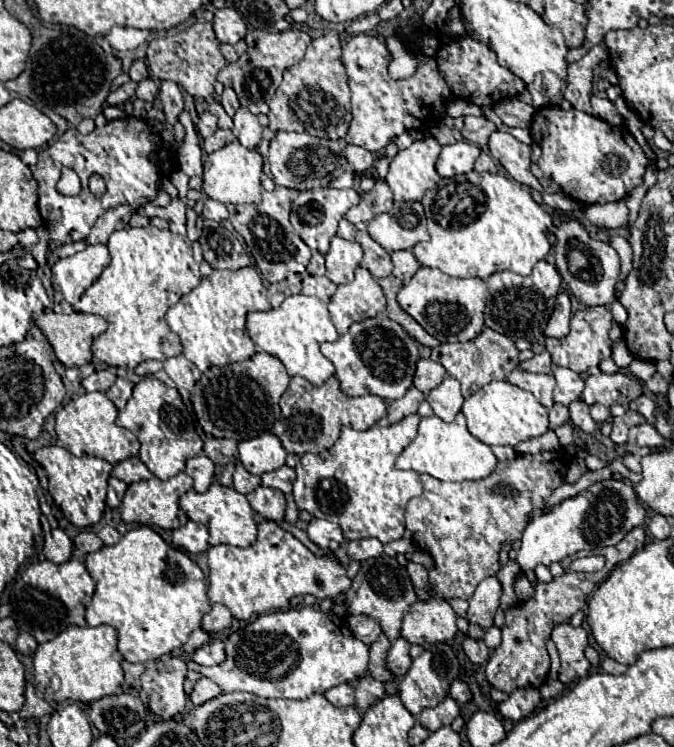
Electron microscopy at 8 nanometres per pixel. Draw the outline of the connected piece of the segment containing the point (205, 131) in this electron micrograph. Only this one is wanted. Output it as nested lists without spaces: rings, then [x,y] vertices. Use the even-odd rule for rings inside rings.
[[[205,111],[201,117],[199,117],[199,123],[197,123],[197,131],[203,135],[203,137],[209,137],[217,131],[217,117],[211,115],[209,111]]]

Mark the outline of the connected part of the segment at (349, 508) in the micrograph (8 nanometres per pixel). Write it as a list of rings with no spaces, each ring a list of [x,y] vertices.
[[[415,413],[389,427],[373,425],[365,431],[343,427],[331,449],[319,455],[305,453],[295,467],[295,505],[313,517],[339,523],[349,541],[375,537],[381,543],[389,543],[401,539],[405,531],[405,505],[411,497],[423,493],[423,487],[419,473],[395,469],[395,459],[415,439],[419,419]]]

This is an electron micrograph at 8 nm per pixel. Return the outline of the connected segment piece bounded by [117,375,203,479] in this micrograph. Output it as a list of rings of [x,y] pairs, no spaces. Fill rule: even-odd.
[[[153,375],[141,379],[133,387],[132,397],[127,401],[125,409],[119,411],[117,423],[137,435],[141,443],[139,459],[157,479],[169,479],[185,471],[185,461],[189,457],[197,457],[203,451],[203,441],[195,431],[195,421],[183,405],[179,391],[167,387]]]

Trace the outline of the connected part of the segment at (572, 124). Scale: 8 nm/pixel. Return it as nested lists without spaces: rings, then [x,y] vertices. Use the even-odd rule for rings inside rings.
[[[543,107],[533,117],[531,135],[543,149],[539,159],[543,175],[553,179],[573,201],[583,205],[619,201],[643,183],[649,159],[625,127],[613,127],[607,121],[577,109],[565,111],[561,107]]]

